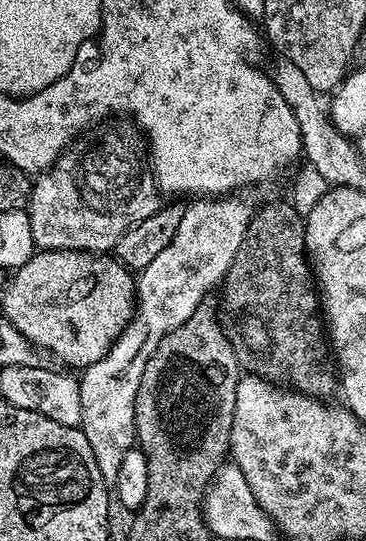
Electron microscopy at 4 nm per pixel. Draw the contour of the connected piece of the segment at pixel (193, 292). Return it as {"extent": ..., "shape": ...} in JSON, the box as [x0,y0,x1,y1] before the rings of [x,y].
{"extent":[79,196,254,487],"shape":[[[203,196],[198,200],[190,201],[185,207],[183,220],[175,231],[174,239],[136,277],[137,301],[129,325],[99,361],[80,371],[83,416],[79,428],[87,436],[87,444],[91,444],[91,452],[95,452],[95,464],[99,464],[99,472],[103,472],[106,486],[116,487],[123,456],[127,456],[127,452],[131,452],[138,445],[135,428],[135,396],[139,392],[139,380],[143,380],[143,368],[147,360],[171,331],[179,328],[179,324],[183,324],[203,305],[209,290],[215,286],[220,287],[224,283],[225,274],[235,260],[235,252],[239,252],[243,244],[243,236],[254,213],[254,207],[249,207],[241,196]]]}

